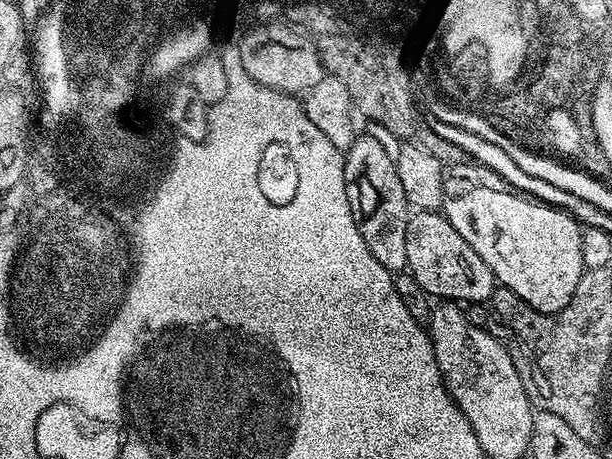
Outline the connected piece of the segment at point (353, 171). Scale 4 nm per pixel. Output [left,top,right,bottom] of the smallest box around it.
[343,133,409,272]

